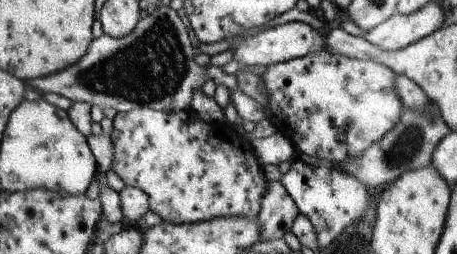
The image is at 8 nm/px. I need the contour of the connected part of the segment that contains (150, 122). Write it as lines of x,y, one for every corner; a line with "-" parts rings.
136,109
127,113
117,112
112,118
112,130
110,133
113,157
110,169
121,178
125,186
133,186
147,194
149,211
157,214
163,223
190,224
202,222
211,218
226,218
227,216
243,216
244,218
255,218
260,208
260,201
266,194
266,179
263,169
257,161
254,152
248,147
245,140
228,123
204,124
197,119
191,110
183,112
160,112
159,110

